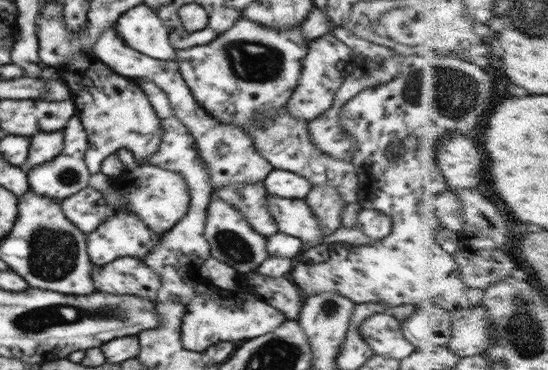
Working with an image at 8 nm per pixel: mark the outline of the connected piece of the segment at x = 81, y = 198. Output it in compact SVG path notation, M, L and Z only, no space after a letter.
M88 185L60 201L66 218L85 234L96 231L114 211L101 191Z

